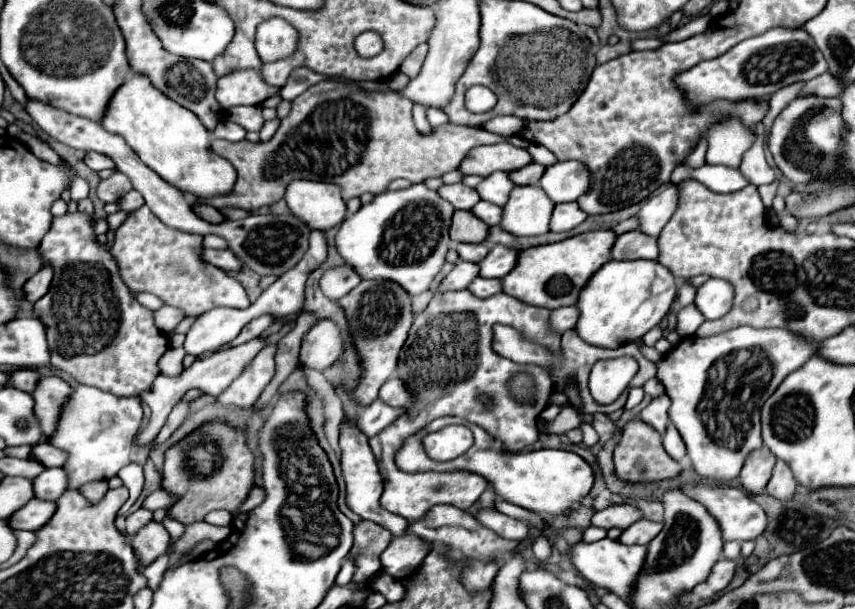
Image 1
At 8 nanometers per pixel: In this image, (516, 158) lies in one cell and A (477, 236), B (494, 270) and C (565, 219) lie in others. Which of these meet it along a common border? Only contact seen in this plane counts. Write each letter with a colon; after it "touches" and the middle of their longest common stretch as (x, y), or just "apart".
A: apart
B: apart
C: apart

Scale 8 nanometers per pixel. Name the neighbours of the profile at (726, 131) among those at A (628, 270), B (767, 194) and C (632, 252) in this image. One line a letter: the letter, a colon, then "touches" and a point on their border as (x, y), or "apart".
A: apart
B: apart
C: apart

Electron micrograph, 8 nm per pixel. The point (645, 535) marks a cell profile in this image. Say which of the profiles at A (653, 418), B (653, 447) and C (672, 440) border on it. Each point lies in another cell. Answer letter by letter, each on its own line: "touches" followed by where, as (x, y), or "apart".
A: apart
B: apart
C: apart

